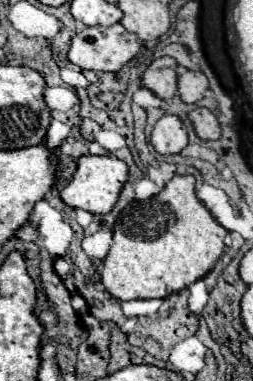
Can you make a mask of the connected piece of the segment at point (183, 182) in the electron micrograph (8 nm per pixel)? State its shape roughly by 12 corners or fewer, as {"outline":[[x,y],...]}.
{"outline":[[192,174],[128,204],[102,284],[166,298],[204,278],[228,230]]}

